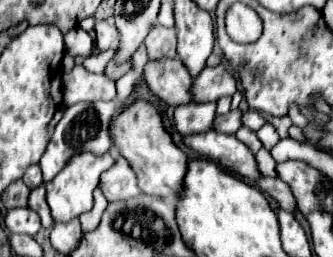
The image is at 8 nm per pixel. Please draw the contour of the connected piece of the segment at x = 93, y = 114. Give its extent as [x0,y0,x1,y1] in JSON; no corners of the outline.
[40,101,114,181]

